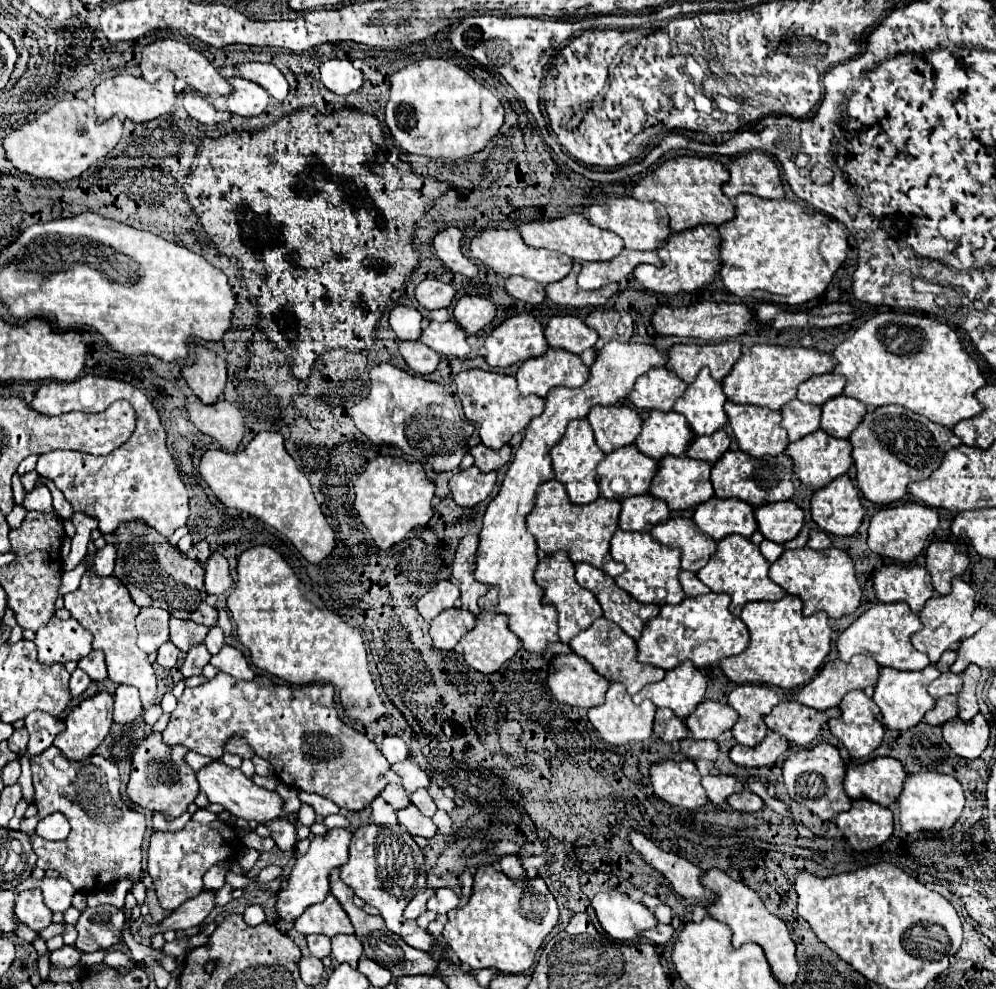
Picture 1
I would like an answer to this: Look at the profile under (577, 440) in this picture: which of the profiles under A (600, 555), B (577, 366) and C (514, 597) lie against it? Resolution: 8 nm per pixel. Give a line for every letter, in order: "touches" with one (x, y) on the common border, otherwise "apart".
A: touches (569, 498)
B: apart
C: touches (558, 441)

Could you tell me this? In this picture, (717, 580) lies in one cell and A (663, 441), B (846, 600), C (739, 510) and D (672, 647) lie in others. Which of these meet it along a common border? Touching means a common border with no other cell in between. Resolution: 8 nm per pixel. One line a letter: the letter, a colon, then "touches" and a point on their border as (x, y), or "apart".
A: apart
B: touches (774, 581)
C: touches (734, 533)
D: touches (729, 602)

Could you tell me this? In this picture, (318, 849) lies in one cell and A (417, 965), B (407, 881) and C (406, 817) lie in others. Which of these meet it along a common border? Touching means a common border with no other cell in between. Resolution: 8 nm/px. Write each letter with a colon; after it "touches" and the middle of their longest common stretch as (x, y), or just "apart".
A: touches (329, 878)
B: touches (348, 852)
C: apart

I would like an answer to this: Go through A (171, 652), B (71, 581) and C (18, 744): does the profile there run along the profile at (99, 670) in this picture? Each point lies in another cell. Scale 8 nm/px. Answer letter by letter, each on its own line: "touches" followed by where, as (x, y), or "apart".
A: apart
B: apart
C: apart

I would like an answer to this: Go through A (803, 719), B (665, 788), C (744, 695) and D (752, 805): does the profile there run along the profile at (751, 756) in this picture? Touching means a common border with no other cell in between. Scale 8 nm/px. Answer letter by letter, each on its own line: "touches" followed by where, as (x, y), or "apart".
A: touches (780, 735)
B: apart
C: touches (754, 745)
D: apart

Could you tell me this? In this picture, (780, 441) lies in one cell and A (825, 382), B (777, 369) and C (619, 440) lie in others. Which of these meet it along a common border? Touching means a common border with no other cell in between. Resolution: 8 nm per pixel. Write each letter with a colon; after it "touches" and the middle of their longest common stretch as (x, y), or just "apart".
A: apart
B: touches (753, 405)
C: apart

